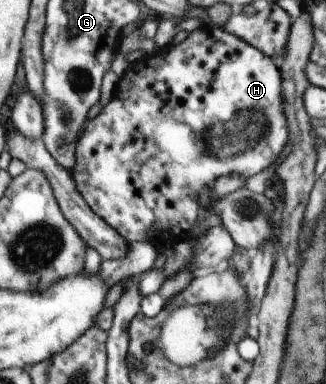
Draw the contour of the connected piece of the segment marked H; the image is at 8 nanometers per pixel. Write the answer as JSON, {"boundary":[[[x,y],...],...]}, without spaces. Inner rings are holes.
{"boundary":[[[201,25],[179,44],[169,44],[155,53],[144,55],[129,63],[119,77],[109,103],[106,103],[99,113],[86,123],[85,130],[78,141],[76,153],[78,163],[73,173],[78,192],[82,193],[91,209],[127,243],[147,242],[154,247],[170,247],[173,242],[186,239],[186,233],[190,231],[197,219],[198,193],[203,186],[213,183],[222,175],[237,174],[246,178],[251,177],[263,171],[267,165],[271,165],[275,157],[281,153],[281,149],[285,147],[288,129],[285,129],[286,116],[282,108],[281,85],[282,76],[277,73],[277,67],[273,65],[269,56],[265,57],[258,48],[215,25],[209,27]]]}

